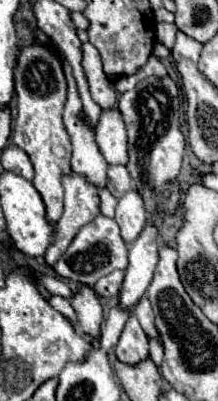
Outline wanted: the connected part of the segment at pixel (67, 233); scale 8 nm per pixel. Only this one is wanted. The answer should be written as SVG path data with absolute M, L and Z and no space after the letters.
M69 174L63 180L65 198L63 198L63 216L53 230L53 240L45 252L45 262L55 266L61 254L67 250L71 240L75 238L77 230L91 222L93 214L99 214L99 198L97 188L89 186L85 178L79 174Z

